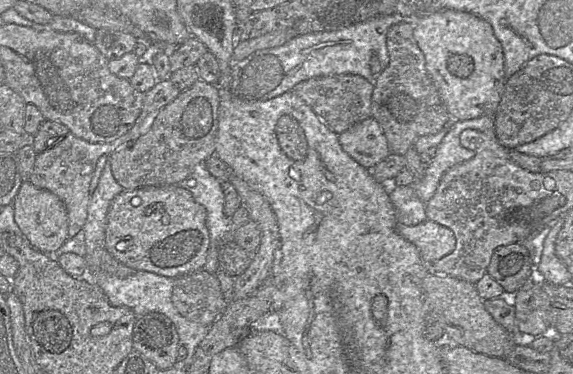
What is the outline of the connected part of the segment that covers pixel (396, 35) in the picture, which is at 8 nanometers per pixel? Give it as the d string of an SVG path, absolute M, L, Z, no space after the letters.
M403 21L390 27L387 33L390 62L376 79L371 103L371 117L381 126L390 152L403 156L418 138L440 132L451 119L414 38L414 25Z

